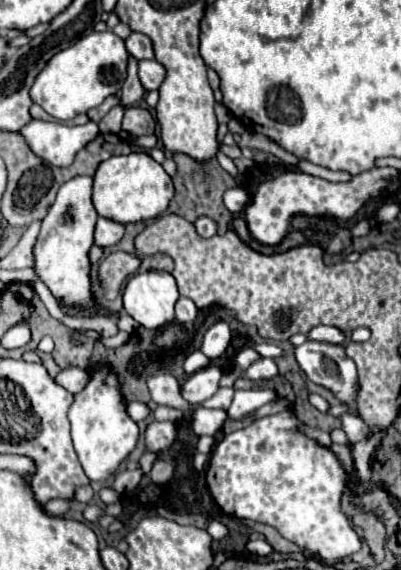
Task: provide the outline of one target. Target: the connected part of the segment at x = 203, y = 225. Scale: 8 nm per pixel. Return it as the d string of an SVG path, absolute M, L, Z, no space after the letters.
M201 216L201 218L195 222L195 230L197 230L197 234L199 234L201 238L211 238L211 236L217 232L217 226L215 226L215 222L213 222L211 218Z

